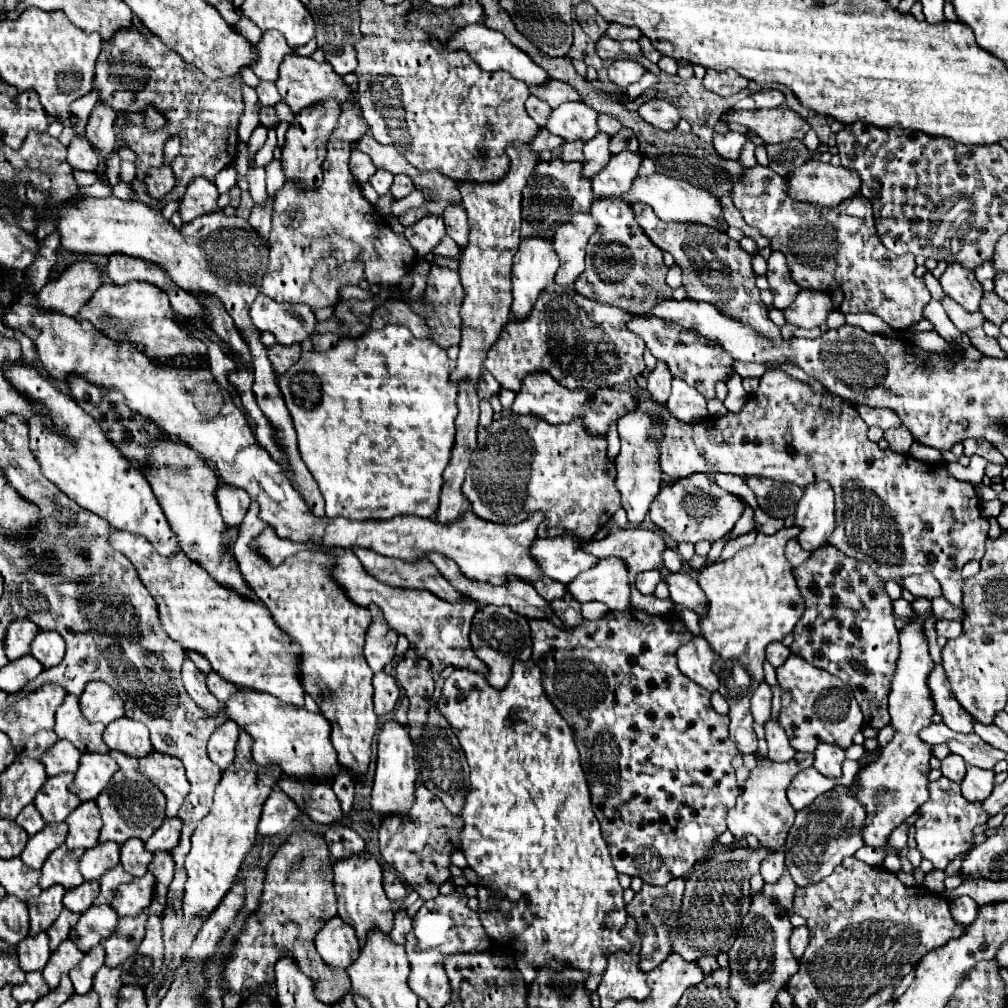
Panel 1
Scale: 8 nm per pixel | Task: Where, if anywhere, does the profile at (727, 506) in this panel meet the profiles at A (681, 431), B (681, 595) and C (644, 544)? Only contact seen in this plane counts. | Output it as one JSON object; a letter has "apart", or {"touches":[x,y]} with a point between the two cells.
{"A":{"touches":[682,477]},"B":"apart","C":{"touches":[661,531]}}

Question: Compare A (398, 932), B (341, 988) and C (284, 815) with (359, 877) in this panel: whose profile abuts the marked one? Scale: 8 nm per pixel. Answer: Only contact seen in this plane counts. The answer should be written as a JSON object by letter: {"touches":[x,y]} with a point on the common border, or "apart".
{"A":{"touches":[393,920]},"B":{"touches":[333,887]},"C":"apart"}

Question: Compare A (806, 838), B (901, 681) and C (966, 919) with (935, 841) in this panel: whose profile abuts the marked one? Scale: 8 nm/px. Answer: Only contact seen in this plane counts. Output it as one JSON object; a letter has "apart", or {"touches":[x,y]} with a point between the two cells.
{"A":"apart","B":{"touches":[927,798]},"C":"apart"}

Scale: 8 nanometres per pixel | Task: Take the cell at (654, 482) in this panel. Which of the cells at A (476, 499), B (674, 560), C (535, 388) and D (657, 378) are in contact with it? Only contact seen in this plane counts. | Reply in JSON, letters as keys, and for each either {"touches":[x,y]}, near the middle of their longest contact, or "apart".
{"A":{"touches":[616,484]},"B":"apart","C":{"touches":[629,410]},"D":{"touches":[652,398]}}

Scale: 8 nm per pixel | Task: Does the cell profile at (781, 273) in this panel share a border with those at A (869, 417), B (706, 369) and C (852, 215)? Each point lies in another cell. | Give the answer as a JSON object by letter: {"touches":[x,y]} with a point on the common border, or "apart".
{"A":"apart","B":"apart","C":{"touches":[795,279]}}

